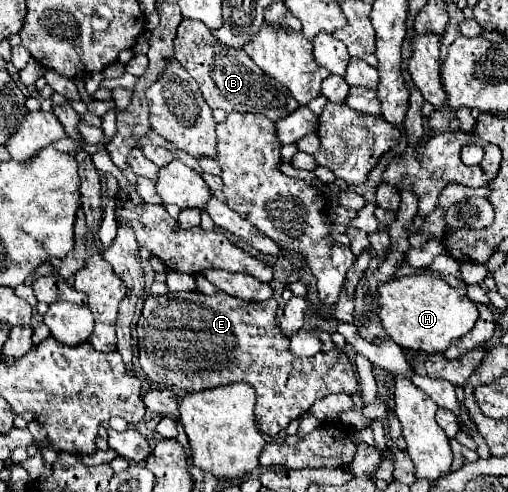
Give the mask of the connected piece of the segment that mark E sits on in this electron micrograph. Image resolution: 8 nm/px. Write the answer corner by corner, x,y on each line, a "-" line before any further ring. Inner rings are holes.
179,291
161,297
151,295
147,297
143,313
137,321
141,369
151,377
151,381
175,385
189,393
231,385
239,381
249,383
257,393
255,419
259,423
259,429
271,437
285,429
289,421
307,415
317,399
323,399
331,393
355,395
359,389
359,379
355,375
349,355
339,347
333,347
327,353
317,353
313,355
313,359
299,359
291,355
289,337
283,335
283,331
279,329
275,321
275,311
275,299
263,303
245,303
221,291
217,291
215,295
205,295
199,291

